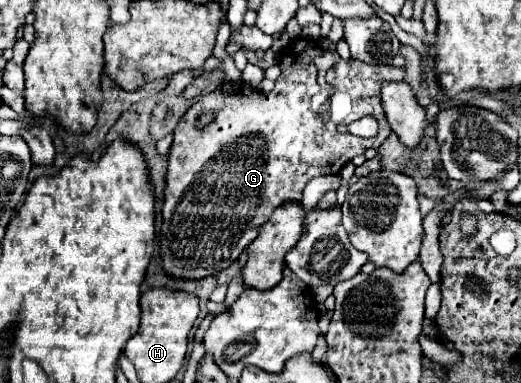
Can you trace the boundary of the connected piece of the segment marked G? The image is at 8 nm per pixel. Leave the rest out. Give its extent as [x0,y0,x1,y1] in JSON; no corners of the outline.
[160,37,404,279]

